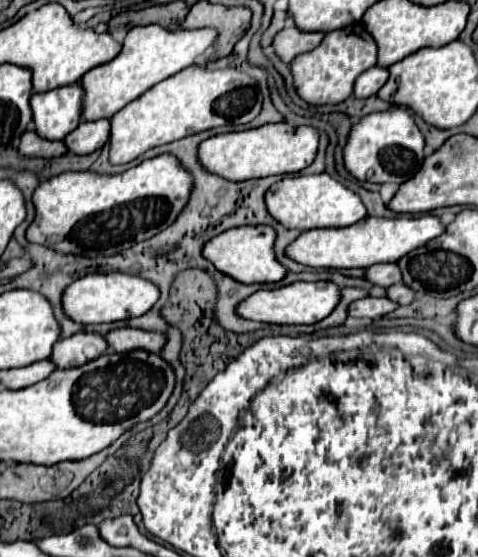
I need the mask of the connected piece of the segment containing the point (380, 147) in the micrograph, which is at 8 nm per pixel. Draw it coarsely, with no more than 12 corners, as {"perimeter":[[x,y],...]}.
{"perimeter":[[393,107],[351,125],[343,163],[357,181],[401,185],[425,139]]}

